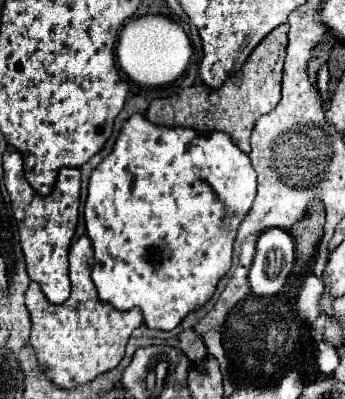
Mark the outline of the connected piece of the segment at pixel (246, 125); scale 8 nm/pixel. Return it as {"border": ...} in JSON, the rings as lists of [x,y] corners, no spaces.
{"border":[[[288,23],[270,31],[258,47],[250,53],[246,63],[238,73],[234,73],[220,89],[210,89],[204,83],[194,83],[180,93],[154,99],[146,111],[146,119],[162,127],[190,127],[194,131],[224,131],[230,139],[244,151],[250,153],[250,133],[256,119],[264,113],[270,113],[280,101],[280,83],[282,83],[282,65],[288,43]]]}

